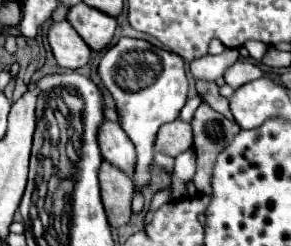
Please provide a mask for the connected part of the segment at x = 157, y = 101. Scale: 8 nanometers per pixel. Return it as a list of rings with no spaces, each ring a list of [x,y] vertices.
[[[121,37],[117,45],[113,45],[99,63],[99,75],[103,85],[115,97],[117,113],[121,119],[121,127],[127,137],[133,141],[137,149],[137,165],[135,165],[135,187],[143,187],[151,173],[153,163],[153,145],[157,129],[163,123],[175,121],[179,117],[181,107],[187,101],[187,75],[185,75],[185,59],[167,49],[155,47],[145,39]]]

